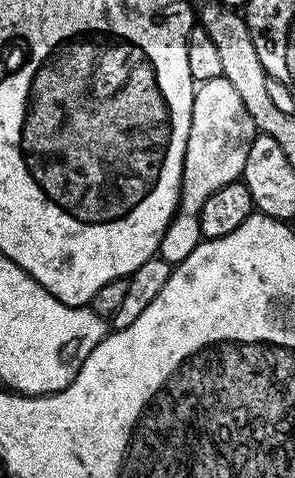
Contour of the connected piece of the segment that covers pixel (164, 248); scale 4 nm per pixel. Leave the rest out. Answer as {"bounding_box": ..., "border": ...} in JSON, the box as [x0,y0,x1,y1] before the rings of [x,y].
{"bounding_box":[158,76,256,266],"border":[[[224,76],[209,78],[196,87],[183,159],[183,181],[179,187],[179,207],[159,243],[158,255],[172,266],[189,258],[201,242],[199,215],[205,200],[209,194],[221,190],[221,186],[234,184],[242,177],[245,158],[249,158],[249,146],[256,135],[255,123],[249,118],[249,110],[245,110],[245,102],[241,102],[237,90]]]}

